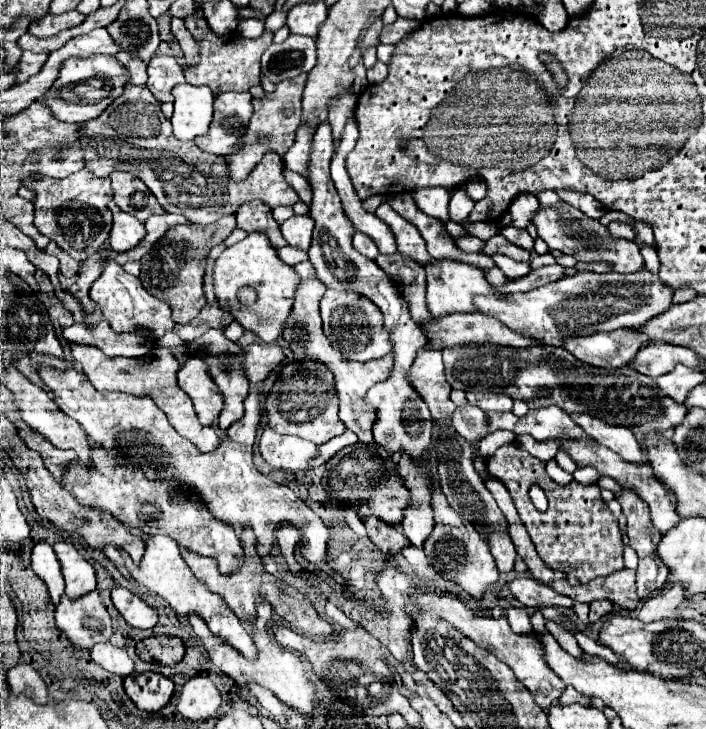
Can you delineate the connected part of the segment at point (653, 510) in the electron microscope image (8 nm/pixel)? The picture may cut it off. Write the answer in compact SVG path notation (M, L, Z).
M548 406L548 408L534 408L530 410L526 416L522 416L522 420L518 416L514 416L512 412L504 412L504 414L498 414L498 412L490 412L488 414L490 418L490 430L512 430L516 436L520 434L528 434L532 436L534 440L538 442L548 442L548 440L554 440L558 442L560 450L564 450L578 466L592 466L596 468L602 476L610 476L614 478L622 488L626 490L632 490L636 492L648 506L650 506L650 514L652 514L652 524L656 526L656 530L660 534L668 532L670 528L674 528L674 524L678 524L680 516L676 514L676 498L666 492L666 488L662 488L662 484L656 480L652 468L648 462L644 462L644 466L638 466L638 464L628 464L624 460L620 460L620 456L616 456L612 450L600 446L596 440L592 440L566 412L562 412L560 408L556 406Z

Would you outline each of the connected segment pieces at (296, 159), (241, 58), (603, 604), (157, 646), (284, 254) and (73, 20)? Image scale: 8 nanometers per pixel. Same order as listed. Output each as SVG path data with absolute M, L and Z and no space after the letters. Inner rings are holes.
M302 122L296 132L294 146L284 156L284 166L292 172L302 174L304 178L310 178L308 166L310 166L310 152L312 152L312 136L314 136L314 126Z
M200 12L184 18L186 28L192 32L200 48L200 62L194 66L184 66L186 82L194 86L208 86L214 94L218 92L248 92L252 86L260 84L260 56L272 44L272 32L264 32L256 40L246 40L242 36L216 36Z
M594 600L594 602L590 602L590 622L600 620L608 612L612 612L612 602L608 602L608 600Z
M150 636L138 642L136 652L144 662L176 666L184 658L184 642L178 636Z
M284 246L284 248L280 248L278 254L280 254L280 260L286 262L288 266L294 266L294 264L298 264L298 262L302 262L302 260L308 258L306 252L296 250L296 248L292 248L292 246Z
M64 12L64 14L58 14L58 16L48 14L48 16L44 16L42 20L38 20L38 22L30 24L28 32L30 32L30 34L52 36L52 34L58 34L58 32L62 32L62 30L70 28L70 26L80 24L84 18L86 18L86 16L84 16L84 14L80 14L80 12Z

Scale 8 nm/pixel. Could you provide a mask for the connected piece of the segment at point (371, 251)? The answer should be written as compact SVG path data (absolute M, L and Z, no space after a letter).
M360 232L354 234L354 248L356 248L360 254L364 254L366 258L370 258L370 260L374 260L374 258L378 256L376 244L374 244L366 234L360 234Z

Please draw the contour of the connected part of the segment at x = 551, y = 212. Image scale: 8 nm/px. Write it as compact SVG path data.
M564 204L560 208L538 208L532 222L538 228L538 238L542 238L550 250L560 250L562 254L572 254L582 262L598 262L606 260L614 264L614 272L638 272L644 268L644 258L640 254L640 248L636 242L630 240L612 240L606 226L602 226L598 220L592 220L584 216L578 208Z

